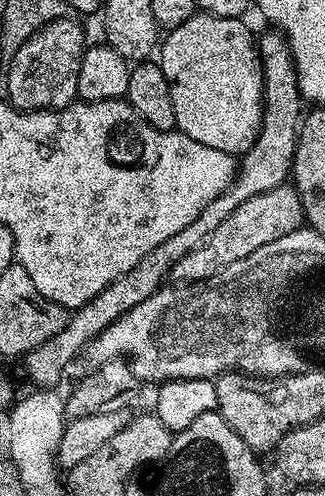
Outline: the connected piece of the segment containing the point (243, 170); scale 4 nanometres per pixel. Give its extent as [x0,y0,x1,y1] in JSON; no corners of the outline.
[24,32,304,388]

